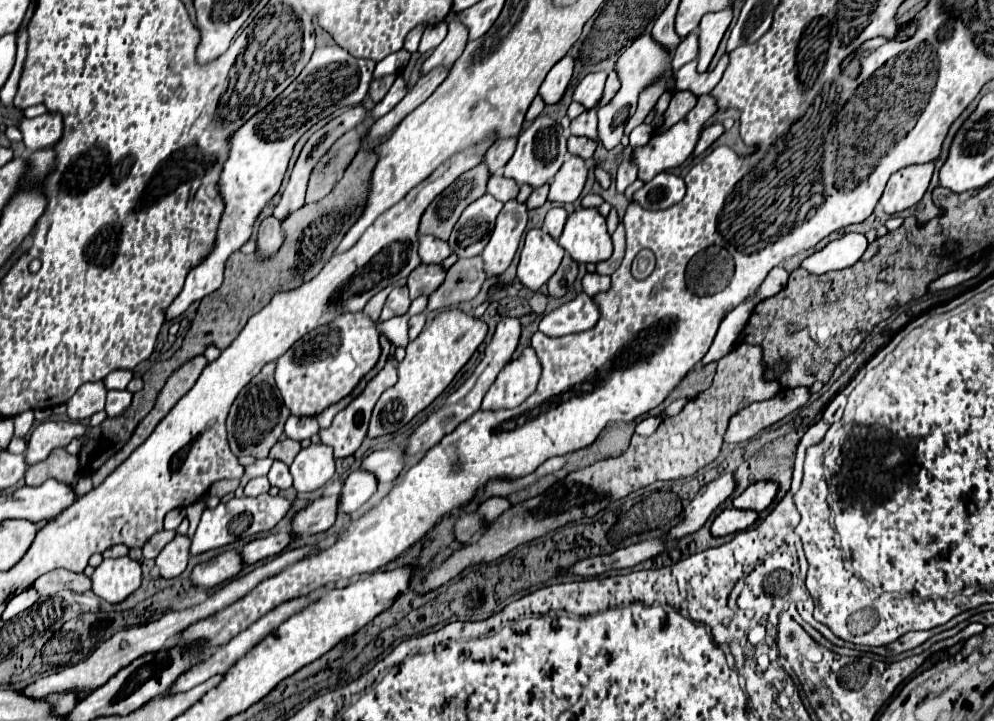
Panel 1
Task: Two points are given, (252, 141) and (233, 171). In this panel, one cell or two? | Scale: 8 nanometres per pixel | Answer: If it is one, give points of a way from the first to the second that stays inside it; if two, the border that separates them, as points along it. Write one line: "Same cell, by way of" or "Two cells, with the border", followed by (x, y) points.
Same cell, by way of (248, 157)

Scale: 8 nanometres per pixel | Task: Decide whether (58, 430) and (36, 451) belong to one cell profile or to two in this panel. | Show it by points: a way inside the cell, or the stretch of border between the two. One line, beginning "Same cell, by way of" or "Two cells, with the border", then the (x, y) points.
Same cell, by way of (37, 447)

